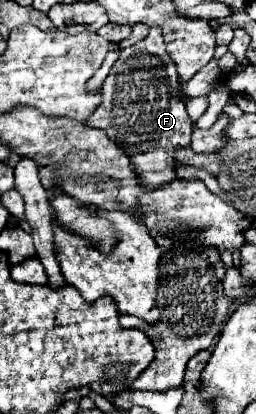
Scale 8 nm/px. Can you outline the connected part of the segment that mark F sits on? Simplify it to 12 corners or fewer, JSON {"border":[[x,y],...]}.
{"border":[[163,34],[119,50],[85,124],[131,156],[147,188],[191,144]]}

